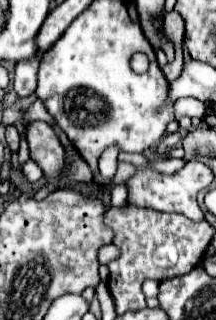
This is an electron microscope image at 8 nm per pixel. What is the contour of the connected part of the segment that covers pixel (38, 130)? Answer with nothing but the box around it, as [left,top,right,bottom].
[27,121,65,199]

